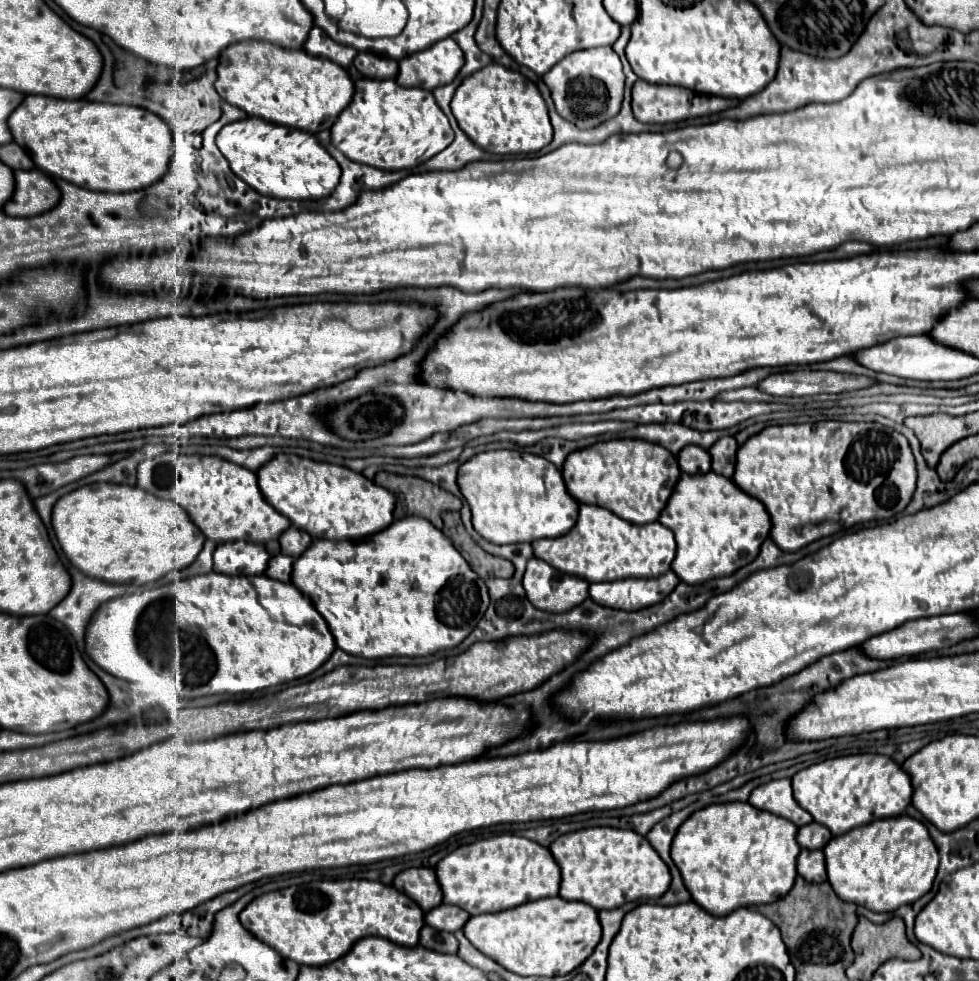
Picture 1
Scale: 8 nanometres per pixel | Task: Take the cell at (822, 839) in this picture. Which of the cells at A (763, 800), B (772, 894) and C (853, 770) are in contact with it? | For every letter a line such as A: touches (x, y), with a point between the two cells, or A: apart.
A: touches (805, 824)
B: touches (796, 839)
C: touches (825, 827)

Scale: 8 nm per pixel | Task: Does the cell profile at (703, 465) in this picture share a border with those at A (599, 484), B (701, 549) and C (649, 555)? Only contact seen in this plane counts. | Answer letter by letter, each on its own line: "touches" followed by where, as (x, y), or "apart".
A: touches (679, 464)
B: touches (696, 474)
C: apart

